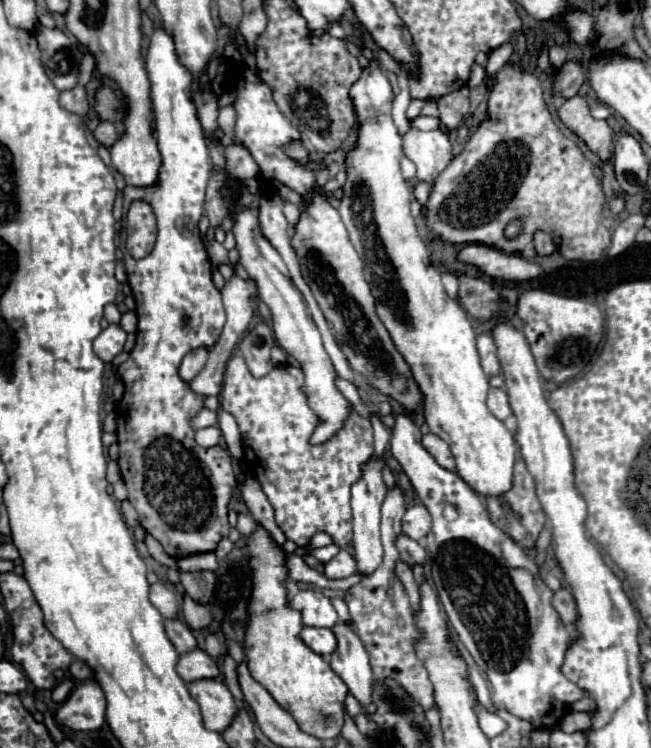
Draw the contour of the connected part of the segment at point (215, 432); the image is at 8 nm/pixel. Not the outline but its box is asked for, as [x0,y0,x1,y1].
[195,426,221,448]

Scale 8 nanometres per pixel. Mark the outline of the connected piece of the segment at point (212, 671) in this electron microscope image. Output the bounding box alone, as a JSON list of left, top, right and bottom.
[177,648,219,684]

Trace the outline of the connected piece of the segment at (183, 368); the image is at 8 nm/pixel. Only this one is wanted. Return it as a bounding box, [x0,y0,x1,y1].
[179,348,209,380]

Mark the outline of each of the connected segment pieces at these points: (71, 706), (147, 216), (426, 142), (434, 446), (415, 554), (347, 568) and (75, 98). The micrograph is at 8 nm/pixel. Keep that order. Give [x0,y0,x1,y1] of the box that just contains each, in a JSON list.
[[55,682,105,730],[127,200,157,258],[403,128,453,184],[423,434,455,470],[395,538,427,568],[325,548,357,580],[59,84,91,118]]

